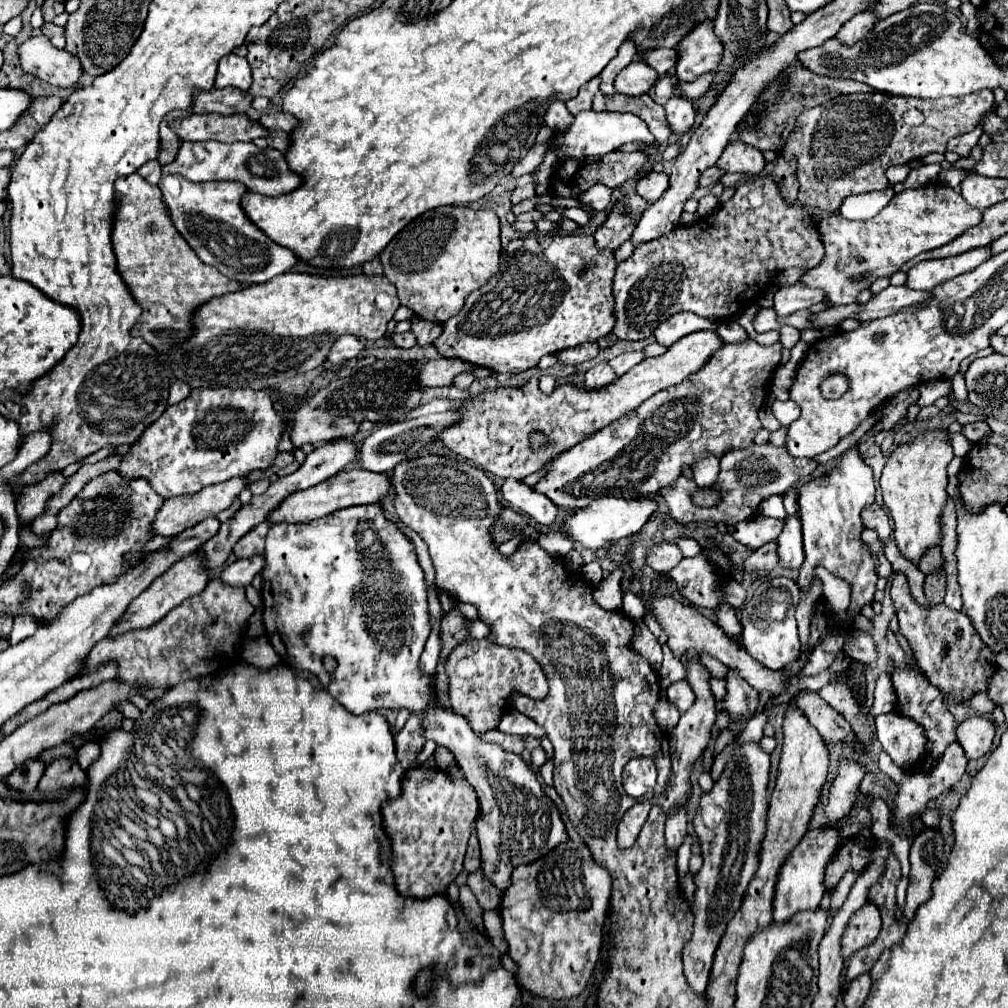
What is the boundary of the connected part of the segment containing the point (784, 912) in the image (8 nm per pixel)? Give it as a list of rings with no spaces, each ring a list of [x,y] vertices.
[[[832,827],[808,831],[798,847],[788,855],[776,883],[776,897],[774,897],[774,921],[786,923],[800,911],[814,911],[820,907],[824,887],[824,871],[838,849],[838,835]]]

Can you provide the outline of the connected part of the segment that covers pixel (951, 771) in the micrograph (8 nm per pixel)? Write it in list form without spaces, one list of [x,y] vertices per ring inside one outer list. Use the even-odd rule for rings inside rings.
[[[958,741],[950,743],[950,747],[946,747],[942,759],[938,759],[938,763],[934,763],[934,769],[924,771],[924,773],[908,773],[904,769],[900,769],[898,765],[892,763],[890,755],[886,755],[886,751],[880,751],[880,771],[886,773],[892,781],[896,781],[898,793],[894,797],[894,809],[892,809],[892,819],[890,819],[890,829],[898,835],[898,837],[908,837],[912,833],[914,821],[920,819],[922,811],[926,809],[928,801],[932,801],[934,797],[946,793],[952,785],[956,785],[960,781],[960,777],[964,775],[968,765],[968,759],[960,747]]]

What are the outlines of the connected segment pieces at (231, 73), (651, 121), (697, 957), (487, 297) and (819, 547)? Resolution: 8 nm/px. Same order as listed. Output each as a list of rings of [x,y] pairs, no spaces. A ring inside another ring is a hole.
[[[234,53],[220,59],[216,73],[216,87],[224,89],[228,85],[238,89],[248,89],[252,83],[252,69],[246,57],[238,57]]]
[[[598,91],[598,95],[594,97],[592,109],[596,109],[596,111],[628,111],[628,113],[636,113],[636,115],[640,115],[648,123],[650,133],[656,137],[658,143],[664,143],[664,141],[668,141],[672,137],[670,135],[670,123],[666,123],[664,107],[658,105],[646,93],[640,95],[640,97],[626,97],[626,95],[618,93],[618,97],[614,95],[612,103],[610,103],[610,99],[606,99]]]
[[[746,743],[734,751],[722,777],[710,793],[702,795],[694,831],[702,843],[704,865],[696,875],[696,897],[692,903],[694,935],[684,945],[684,975],[696,995],[706,993],[714,951],[724,935],[726,923],[734,917],[742,903],[744,891],[758,867],[758,849],[766,831],[766,785],[768,785],[770,755],[758,743]]]
[[[534,235],[510,241],[500,255],[498,273],[478,291],[474,291],[462,311],[444,323],[442,335],[434,347],[444,357],[456,357],[472,365],[490,367],[496,373],[522,373],[538,365],[540,357],[556,355],[564,349],[596,343],[614,327],[612,289],[594,281],[612,281],[616,261],[612,251],[598,251],[592,235]]]
[[[850,449],[842,455],[842,461],[826,475],[804,483],[800,487],[800,519],[802,519],[802,533],[804,533],[804,553],[806,559],[800,567],[798,585],[804,591],[810,591],[812,581],[816,579],[816,567],[828,569],[832,575],[844,579],[850,583],[852,589],[852,601],[846,609],[848,623],[854,623],[854,617],[860,615],[862,607],[866,603],[872,603],[876,593],[876,559],[874,553],[868,549],[868,545],[862,541],[862,511],[874,503],[874,479],[872,469],[864,465],[860,453],[856,449]]]

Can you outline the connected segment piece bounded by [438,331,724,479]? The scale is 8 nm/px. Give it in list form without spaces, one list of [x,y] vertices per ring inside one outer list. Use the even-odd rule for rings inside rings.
[[[716,331],[690,333],[676,341],[672,347],[668,347],[664,355],[644,359],[604,389],[586,391],[568,383],[556,387],[552,395],[544,395],[538,389],[538,379],[532,377],[522,389],[506,387],[498,391],[484,391],[462,409],[466,417],[454,427],[446,429],[438,439],[460,457],[470,459],[476,467],[496,477],[524,479],[526,475],[538,471],[558,453],[568,451],[598,429],[610,425],[622,415],[628,415],[648,397],[656,395],[666,387],[682,383],[682,379],[690,377],[694,371],[700,371],[706,365],[706,359],[710,359],[710,355],[714,355],[714,351],[722,347],[722,343],[724,341],[716,335]],[[534,429],[540,429],[552,437],[552,445],[540,449],[538,453],[530,451],[528,447],[528,433]]]

